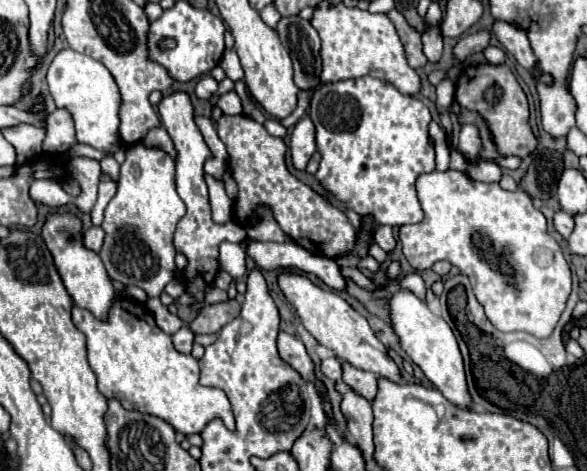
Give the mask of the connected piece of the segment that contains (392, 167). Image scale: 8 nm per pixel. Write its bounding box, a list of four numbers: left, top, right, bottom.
[310,75,434,227]

